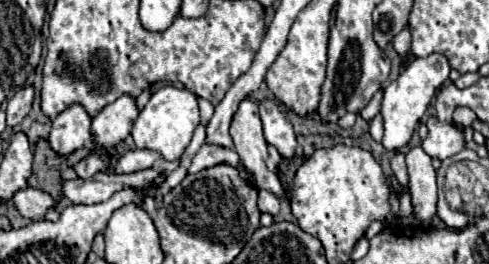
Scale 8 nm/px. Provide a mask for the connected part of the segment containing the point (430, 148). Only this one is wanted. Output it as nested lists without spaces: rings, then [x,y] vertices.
[[[430,117],[426,121],[428,137],[422,141],[422,149],[434,157],[444,161],[446,157],[452,157],[464,149],[464,135],[452,125],[442,125],[436,117]]]

